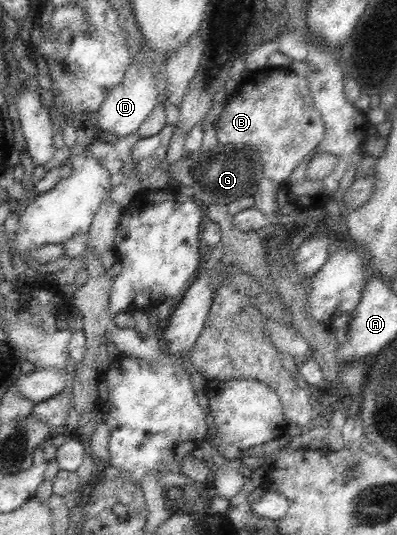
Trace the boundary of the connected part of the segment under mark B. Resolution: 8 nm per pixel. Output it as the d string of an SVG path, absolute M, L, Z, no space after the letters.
M290 68L261 69L251 71L244 76L239 85L229 94L225 107L218 119L213 122L213 126L219 143L247 144L255 147L260 154L264 177L274 180L279 185L284 184L295 167L311 155L325 136L325 125L321 113L314 107L307 77L297 75Z

